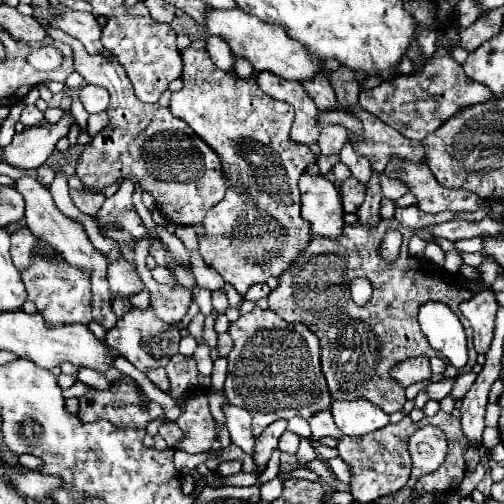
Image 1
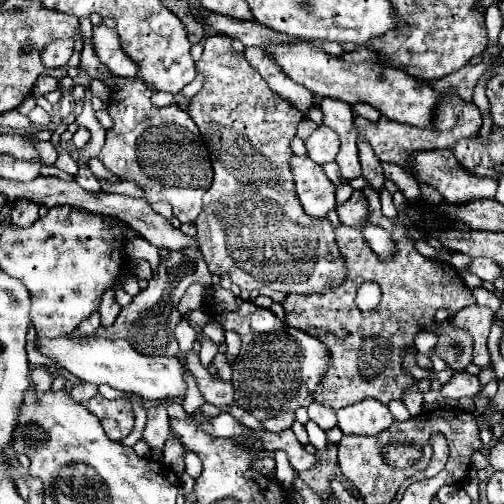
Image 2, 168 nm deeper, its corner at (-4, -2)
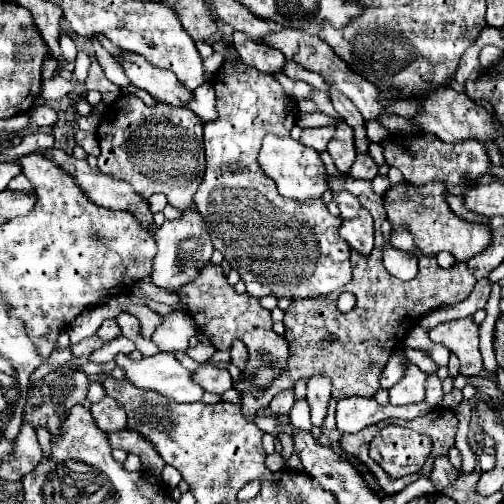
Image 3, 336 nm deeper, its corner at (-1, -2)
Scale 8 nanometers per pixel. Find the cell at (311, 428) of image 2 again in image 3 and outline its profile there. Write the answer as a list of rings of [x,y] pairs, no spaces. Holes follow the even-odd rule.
[[[302,400],[302,402],[294,402],[294,408],[290,410],[290,420],[296,428],[306,428],[312,430],[312,422],[310,422],[310,410],[308,410],[308,402]]]

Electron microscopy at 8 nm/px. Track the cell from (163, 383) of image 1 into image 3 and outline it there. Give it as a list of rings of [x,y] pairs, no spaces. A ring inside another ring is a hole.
[[[120,352],[120,354],[116,354],[114,362],[118,368],[124,370],[124,378],[128,382],[132,382],[136,388],[154,390],[154,392],[158,392],[158,394],[162,394],[174,402],[198,402],[204,394],[204,390],[190,380],[190,370],[186,370],[174,354],[158,352],[154,356],[142,356],[140,360],[134,360],[128,354]]]

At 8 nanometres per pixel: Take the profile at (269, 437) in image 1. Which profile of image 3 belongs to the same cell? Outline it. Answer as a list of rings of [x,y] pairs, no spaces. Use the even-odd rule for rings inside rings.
[[[286,390],[286,392],[280,392],[272,398],[270,402],[270,412],[274,416],[286,416],[290,410],[292,410],[292,404],[294,404],[294,392],[292,390]]]

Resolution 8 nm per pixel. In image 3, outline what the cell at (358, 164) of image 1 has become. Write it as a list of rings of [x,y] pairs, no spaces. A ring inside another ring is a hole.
[[[336,120],[336,136],[328,144],[328,154],[334,160],[334,166],[340,172],[350,172],[350,166],[356,160],[356,150],[354,150],[354,134],[344,120]]]

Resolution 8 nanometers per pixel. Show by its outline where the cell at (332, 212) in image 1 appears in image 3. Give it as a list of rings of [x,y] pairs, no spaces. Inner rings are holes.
[[[268,134],[260,150],[260,164],[264,172],[274,178],[274,182],[278,184],[278,192],[284,198],[310,202],[310,200],[322,198],[324,192],[328,190],[328,176],[320,154],[312,148],[304,148],[300,142],[292,140],[290,136],[280,138],[280,136]]]

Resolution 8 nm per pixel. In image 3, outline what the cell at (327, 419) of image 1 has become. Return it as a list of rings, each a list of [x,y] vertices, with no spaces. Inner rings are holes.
[[[312,376],[308,380],[308,404],[314,426],[322,426],[326,418],[330,392],[332,392],[332,382],[326,376]]]

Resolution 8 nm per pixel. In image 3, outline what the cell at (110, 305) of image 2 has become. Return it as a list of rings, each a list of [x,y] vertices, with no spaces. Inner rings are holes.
[[[108,318],[108,320],[104,320],[102,322],[102,326],[98,328],[98,332],[96,332],[104,342],[108,342],[108,340],[114,340],[116,336],[120,336],[120,326],[118,326],[118,322],[116,322],[116,318]]]

